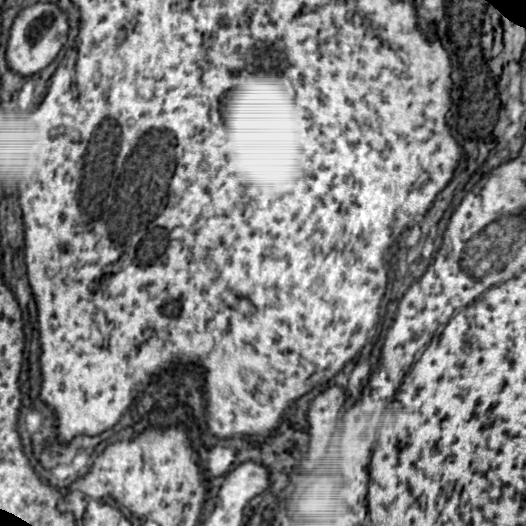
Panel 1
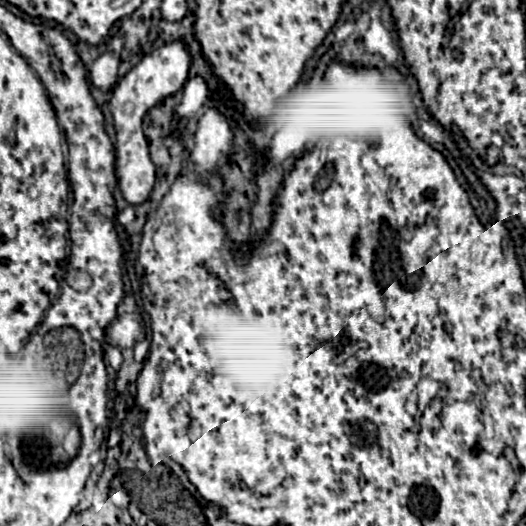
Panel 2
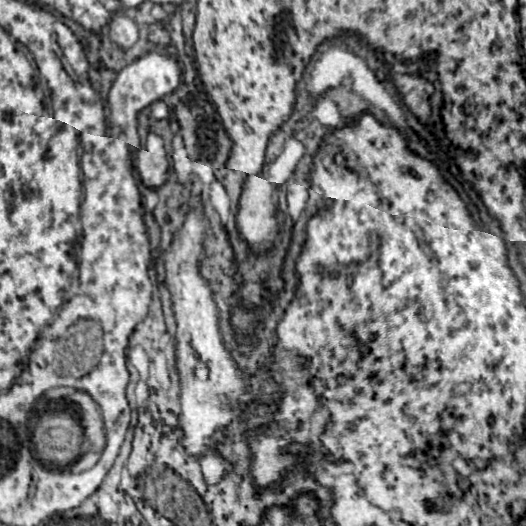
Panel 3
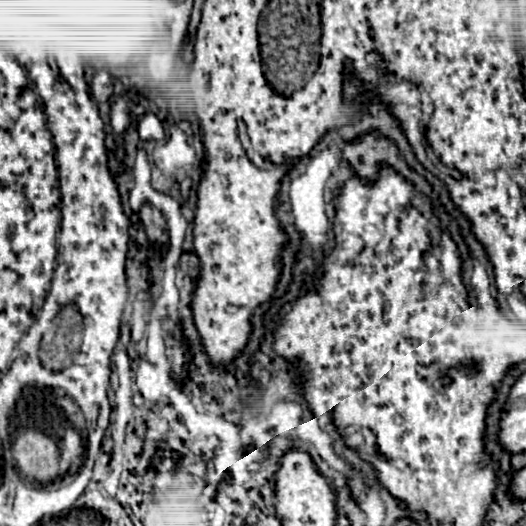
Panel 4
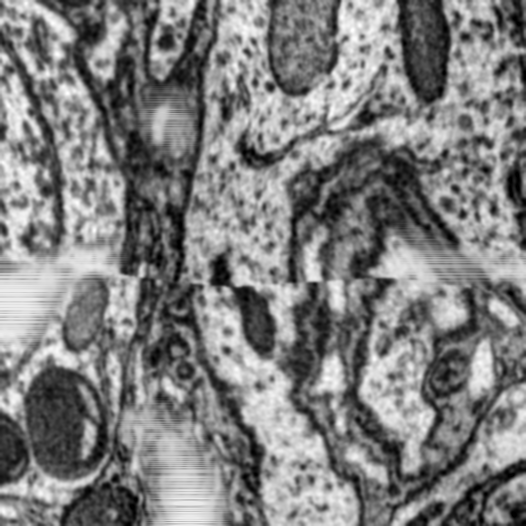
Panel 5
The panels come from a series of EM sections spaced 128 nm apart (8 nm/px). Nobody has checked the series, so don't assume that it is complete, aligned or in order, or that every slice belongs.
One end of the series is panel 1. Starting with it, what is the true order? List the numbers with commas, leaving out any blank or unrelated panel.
1, 2, 3, 4, 5

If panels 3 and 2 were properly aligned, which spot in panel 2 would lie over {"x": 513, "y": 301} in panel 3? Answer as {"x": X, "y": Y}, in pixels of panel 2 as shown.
{"x": 498, "y": 294}

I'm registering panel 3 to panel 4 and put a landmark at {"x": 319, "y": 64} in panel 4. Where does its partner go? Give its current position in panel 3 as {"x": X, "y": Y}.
{"x": 308, "y": 65}

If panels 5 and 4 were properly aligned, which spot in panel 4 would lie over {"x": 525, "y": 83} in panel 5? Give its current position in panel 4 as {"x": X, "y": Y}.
{"x": 524, "y": 98}

